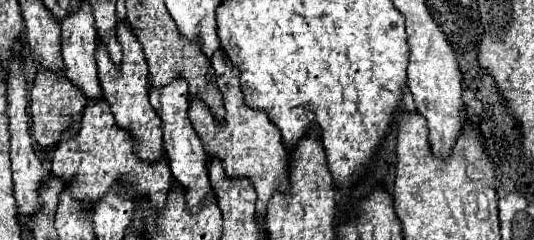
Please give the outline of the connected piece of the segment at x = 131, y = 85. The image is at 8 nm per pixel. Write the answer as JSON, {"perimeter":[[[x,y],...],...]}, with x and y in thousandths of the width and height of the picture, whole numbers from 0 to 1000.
{"perimeter":[[[234,83],[219,100],[219,167],[230,192],[230,242],[223,267],[208,250],[200,183],[182,167],[182,292],[185,292],[185,350],[193,367],[193,408],[204,417],[212,483],[219,492],[219,525],[234,525],[238,542],[249,542],[264,575],[264,658],[290,658],[298,633],[305,633],[301,492],[279,433],[279,400],[275,400],[279,308],[275,308],[272,225],[260,158],[245,125],[242,92]]]}

